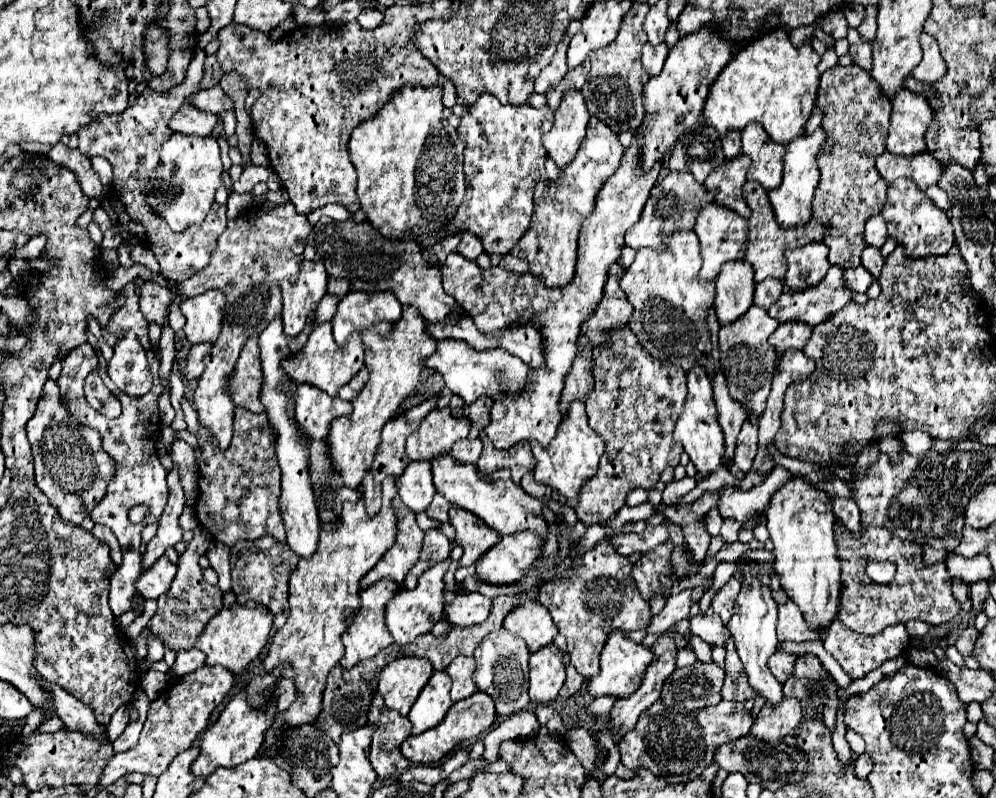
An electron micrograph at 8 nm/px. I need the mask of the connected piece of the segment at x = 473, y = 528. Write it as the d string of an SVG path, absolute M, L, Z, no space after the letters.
M458 506L450 508L450 524L456 530L456 544L464 548L464 556L460 558L460 566L470 566L482 556L490 546L498 544L500 534L486 526L478 516L466 512Z

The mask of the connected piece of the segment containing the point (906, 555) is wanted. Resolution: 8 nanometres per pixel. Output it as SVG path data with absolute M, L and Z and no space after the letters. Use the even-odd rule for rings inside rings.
M862 526L860 532L850 532L848 528L834 528L838 558L842 562L842 600L838 620L850 630L874 636L892 624L906 624L910 620L922 620L926 624L950 622L958 612L960 604L952 598L952 576L948 574L946 562L926 566L922 562L922 547L915 542L898 540L886 532L886 528ZM868 560L894 562L896 574L890 584L876 584L866 576Z

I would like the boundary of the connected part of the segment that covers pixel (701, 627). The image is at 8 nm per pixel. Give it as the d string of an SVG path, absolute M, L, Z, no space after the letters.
M694 603L690 608L688 620L690 620L690 634L700 636L708 644L724 646L726 638L730 638L728 628L722 624L720 616L712 608L708 608L706 612L700 612L700 606Z

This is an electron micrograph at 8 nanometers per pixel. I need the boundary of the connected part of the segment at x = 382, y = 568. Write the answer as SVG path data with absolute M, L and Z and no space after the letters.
M398 496L392 504L398 518L396 544L390 550L386 550L386 556L382 556L382 560L362 578L362 588L372 586L386 576L396 582L402 582L408 570L418 562L424 532L418 528L414 512L410 512Z

